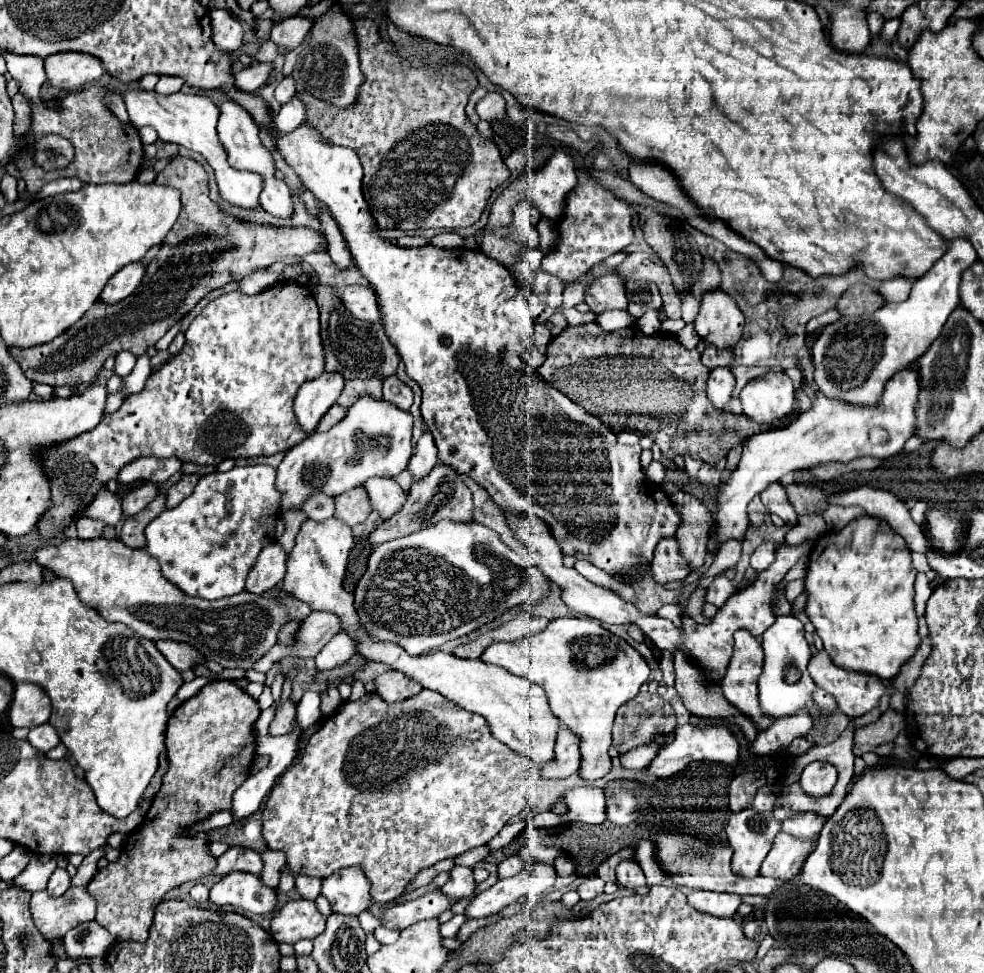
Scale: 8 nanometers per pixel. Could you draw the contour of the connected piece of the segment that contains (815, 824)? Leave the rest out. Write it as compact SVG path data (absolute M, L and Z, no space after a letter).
M800 813L794 819L784 821L782 831L798 835L798 837L804 837L804 839L810 839L810 841L816 841L824 821L826 819L822 815L818 815L818 813Z

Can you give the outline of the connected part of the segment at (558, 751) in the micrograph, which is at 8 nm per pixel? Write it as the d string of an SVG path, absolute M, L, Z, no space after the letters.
M560 725L556 747L554 747L554 759L550 763L544 763L540 767L540 775L544 779L564 779L578 771L580 765L580 753L578 753L578 737L570 733L564 725Z

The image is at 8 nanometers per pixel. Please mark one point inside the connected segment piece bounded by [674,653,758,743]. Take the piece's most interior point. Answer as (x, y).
(699, 700)

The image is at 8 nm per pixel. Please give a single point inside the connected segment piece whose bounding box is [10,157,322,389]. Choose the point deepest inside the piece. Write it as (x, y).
(206, 249)

